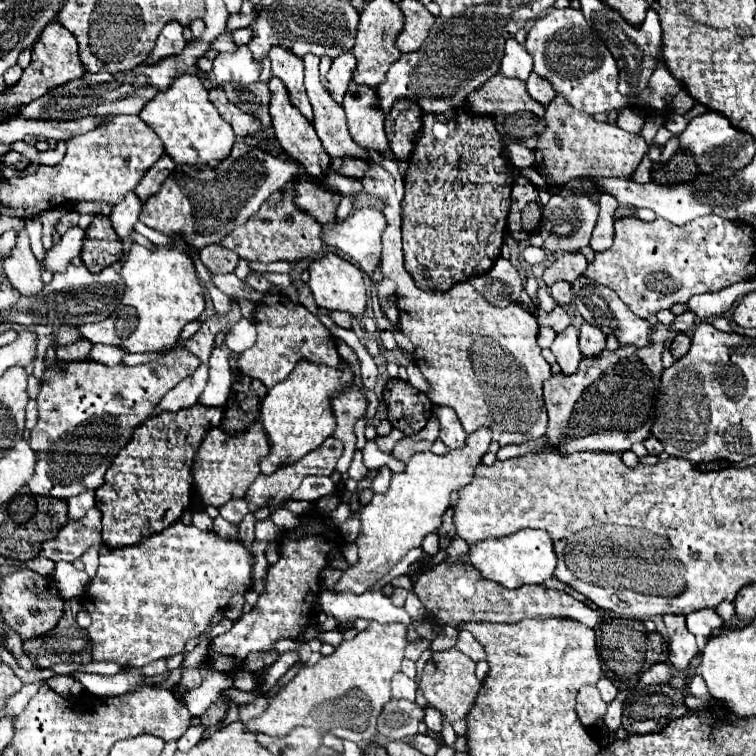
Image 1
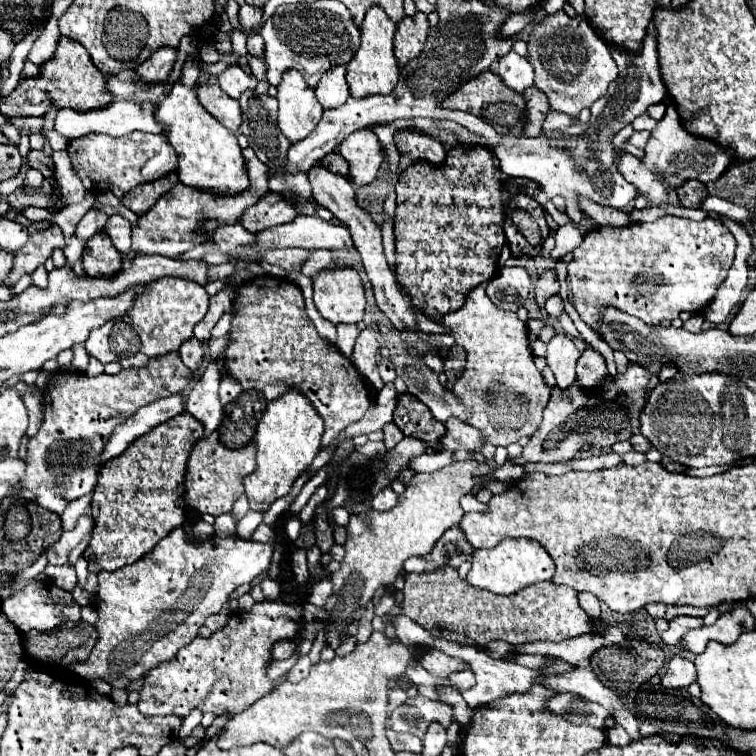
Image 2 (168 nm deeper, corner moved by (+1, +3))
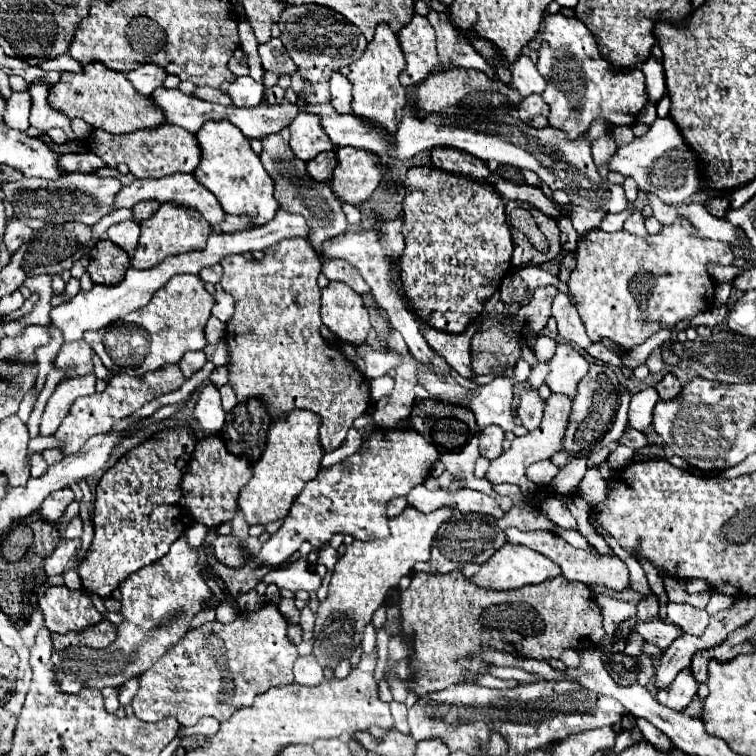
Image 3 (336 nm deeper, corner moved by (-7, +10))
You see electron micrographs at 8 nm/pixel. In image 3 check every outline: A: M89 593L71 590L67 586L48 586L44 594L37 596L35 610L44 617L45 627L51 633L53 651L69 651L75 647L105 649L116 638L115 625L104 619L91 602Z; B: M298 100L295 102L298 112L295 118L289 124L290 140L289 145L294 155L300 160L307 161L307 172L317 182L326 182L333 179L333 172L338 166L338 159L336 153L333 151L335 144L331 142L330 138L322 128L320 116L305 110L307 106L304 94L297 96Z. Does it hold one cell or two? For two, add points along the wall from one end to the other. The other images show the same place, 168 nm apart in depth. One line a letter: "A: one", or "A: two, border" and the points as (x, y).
A: two, border (103, 618), (78, 630), (51, 633)
B: two, border (332, 151), (330, 149), (322, 151), (307, 161)

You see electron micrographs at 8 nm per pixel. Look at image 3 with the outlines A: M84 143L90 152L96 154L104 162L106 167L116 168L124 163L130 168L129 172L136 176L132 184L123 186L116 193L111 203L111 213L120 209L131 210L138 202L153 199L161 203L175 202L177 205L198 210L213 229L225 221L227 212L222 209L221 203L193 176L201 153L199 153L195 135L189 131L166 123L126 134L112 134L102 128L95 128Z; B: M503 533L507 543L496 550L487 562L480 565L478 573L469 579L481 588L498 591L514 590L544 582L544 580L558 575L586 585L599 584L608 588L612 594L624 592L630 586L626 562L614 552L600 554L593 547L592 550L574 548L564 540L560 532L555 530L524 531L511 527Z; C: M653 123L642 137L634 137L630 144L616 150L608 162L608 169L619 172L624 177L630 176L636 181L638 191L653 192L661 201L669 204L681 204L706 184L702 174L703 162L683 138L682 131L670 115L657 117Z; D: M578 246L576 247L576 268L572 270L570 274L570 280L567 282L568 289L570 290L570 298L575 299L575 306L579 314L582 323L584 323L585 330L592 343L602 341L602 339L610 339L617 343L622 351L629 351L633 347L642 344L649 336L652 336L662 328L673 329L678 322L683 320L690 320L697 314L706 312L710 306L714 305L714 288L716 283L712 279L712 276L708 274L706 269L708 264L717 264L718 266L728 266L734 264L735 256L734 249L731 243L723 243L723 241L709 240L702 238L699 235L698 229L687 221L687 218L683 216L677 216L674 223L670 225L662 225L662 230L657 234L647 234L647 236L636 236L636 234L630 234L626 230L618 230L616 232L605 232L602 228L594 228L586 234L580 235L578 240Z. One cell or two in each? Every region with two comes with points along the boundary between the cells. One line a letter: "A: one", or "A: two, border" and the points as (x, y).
A: two, border (192, 173), (176, 172), (164, 177), (136, 179)
B: two, border (507, 543), (526, 545), (543, 553), (559, 567), (561, 574)
C: one
D: one

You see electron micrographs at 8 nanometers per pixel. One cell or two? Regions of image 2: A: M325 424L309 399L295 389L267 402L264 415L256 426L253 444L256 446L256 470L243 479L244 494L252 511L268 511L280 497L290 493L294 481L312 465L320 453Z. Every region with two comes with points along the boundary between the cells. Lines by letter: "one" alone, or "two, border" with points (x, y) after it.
A: one

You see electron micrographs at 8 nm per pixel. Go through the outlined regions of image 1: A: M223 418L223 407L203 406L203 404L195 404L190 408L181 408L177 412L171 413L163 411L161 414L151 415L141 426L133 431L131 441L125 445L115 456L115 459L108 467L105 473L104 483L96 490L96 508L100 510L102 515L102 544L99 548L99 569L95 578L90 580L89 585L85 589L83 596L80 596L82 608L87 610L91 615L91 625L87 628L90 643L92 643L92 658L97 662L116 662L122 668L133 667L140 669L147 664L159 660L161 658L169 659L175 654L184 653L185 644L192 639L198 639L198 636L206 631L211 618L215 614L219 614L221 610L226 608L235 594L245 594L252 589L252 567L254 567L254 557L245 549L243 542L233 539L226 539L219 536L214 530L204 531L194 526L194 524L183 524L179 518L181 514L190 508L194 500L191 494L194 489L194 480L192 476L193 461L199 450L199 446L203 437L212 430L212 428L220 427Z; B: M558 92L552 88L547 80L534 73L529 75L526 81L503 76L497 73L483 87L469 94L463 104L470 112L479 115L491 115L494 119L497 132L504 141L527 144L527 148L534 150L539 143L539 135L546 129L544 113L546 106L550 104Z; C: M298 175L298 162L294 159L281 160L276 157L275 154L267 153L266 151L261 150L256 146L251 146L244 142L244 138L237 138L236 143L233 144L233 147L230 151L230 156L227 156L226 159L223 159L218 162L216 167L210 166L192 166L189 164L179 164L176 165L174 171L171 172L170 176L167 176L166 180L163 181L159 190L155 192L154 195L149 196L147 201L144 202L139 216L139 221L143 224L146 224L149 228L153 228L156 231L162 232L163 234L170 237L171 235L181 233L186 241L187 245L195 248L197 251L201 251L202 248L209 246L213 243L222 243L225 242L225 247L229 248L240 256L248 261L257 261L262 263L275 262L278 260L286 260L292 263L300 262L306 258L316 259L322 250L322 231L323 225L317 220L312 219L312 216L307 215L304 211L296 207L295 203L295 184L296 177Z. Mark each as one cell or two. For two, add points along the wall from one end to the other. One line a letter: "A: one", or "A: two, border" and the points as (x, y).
A: two, border (178, 520), (170, 523), (160, 531), (144, 536), (134, 544), (110, 547), (102, 543)
B: two, border (526, 81), (526, 90), (545, 107)
C: two, border (295, 180), (287, 181), (275, 191), (245, 222), (228, 233), (222, 239), (223, 241)

